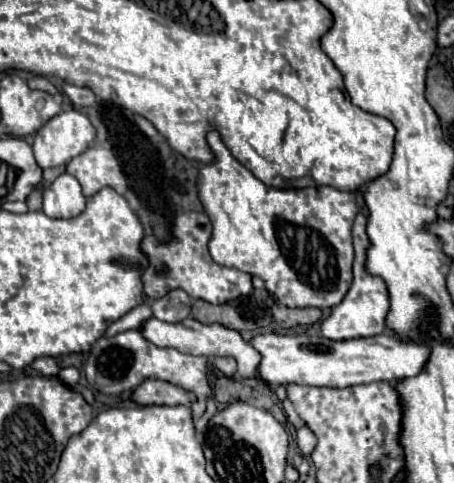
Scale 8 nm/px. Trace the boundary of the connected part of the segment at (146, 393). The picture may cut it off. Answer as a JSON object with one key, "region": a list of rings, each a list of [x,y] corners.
{"region":[[[145,379],[131,393],[131,401],[137,405],[189,405],[193,399],[189,391],[159,379]]]}

